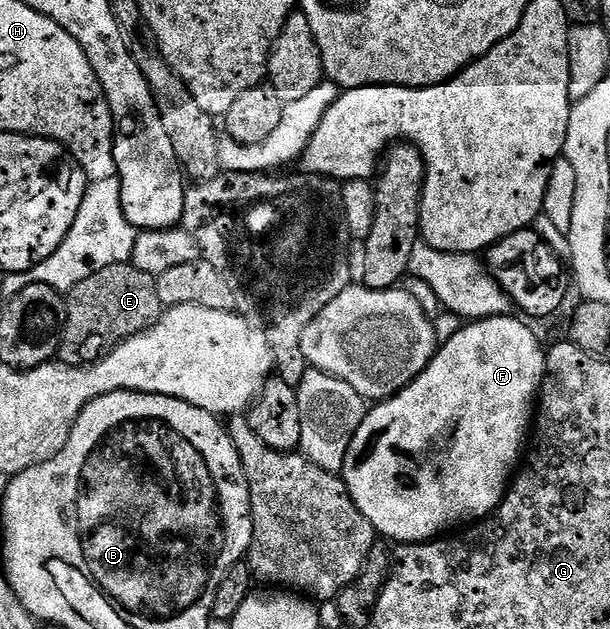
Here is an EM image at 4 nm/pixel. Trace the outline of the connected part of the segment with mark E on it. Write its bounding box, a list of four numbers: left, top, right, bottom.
[60,262,166,365]

